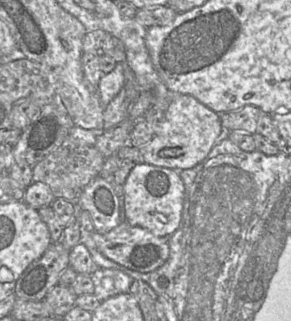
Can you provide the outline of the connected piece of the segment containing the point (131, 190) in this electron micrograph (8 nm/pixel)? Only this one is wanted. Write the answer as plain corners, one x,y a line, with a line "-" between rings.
146,163
135,165
124,184
126,220
160,237
170,237
182,220
185,197
184,183
174,169

